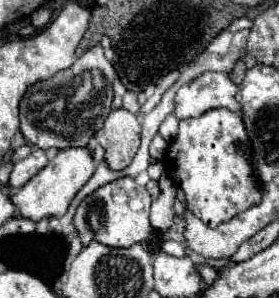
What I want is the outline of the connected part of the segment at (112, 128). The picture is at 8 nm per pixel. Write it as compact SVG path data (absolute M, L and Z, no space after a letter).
M112 110L104 126L96 132L104 148L104 162L110 170L124 170L140 148L140 122L128 110Z

